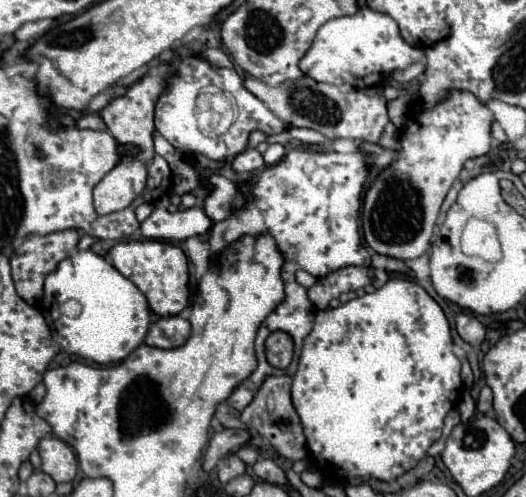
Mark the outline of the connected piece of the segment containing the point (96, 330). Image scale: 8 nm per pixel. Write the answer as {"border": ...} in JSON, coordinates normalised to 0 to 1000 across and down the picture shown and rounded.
{"border":[[[150,503],[146,511],[127,515],[108,531],[108,539],[89,551],[82,575],[78,616],[82,636],[97,660],[97,680],[131,712],[146,712],[181,732],[219,732],[241,720],[264,692],[272,692],[276,672],[283,664],[283,612],[272,588],[249,571],[215,531],[207,531],[196,515],[177,503]]]}

